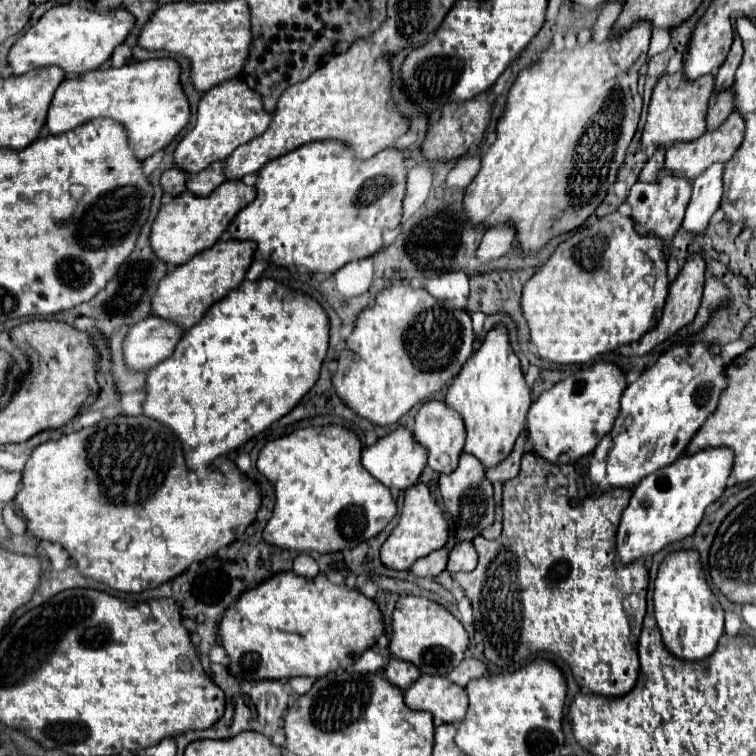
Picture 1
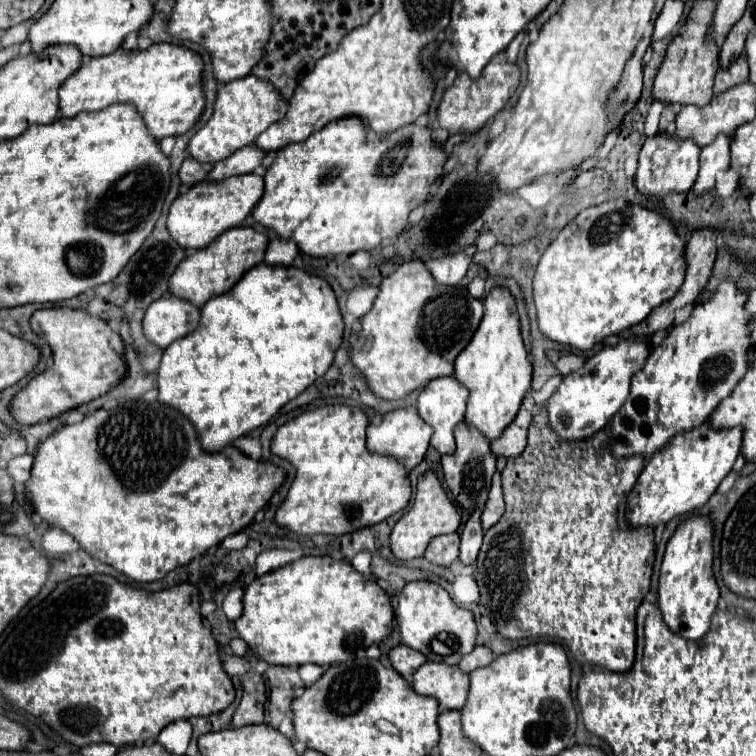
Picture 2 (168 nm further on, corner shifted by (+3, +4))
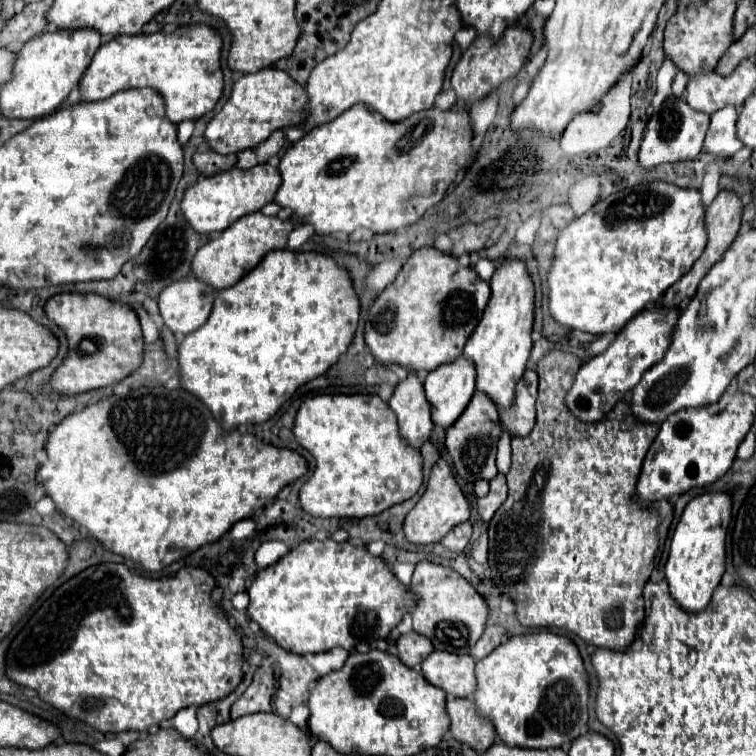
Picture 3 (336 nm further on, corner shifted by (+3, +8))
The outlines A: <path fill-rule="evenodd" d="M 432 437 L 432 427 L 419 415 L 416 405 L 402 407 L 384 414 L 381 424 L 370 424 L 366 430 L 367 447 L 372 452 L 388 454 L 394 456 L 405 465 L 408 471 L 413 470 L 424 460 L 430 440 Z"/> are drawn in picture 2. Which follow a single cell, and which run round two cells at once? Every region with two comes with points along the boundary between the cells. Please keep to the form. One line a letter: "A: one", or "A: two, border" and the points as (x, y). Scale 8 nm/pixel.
A: one

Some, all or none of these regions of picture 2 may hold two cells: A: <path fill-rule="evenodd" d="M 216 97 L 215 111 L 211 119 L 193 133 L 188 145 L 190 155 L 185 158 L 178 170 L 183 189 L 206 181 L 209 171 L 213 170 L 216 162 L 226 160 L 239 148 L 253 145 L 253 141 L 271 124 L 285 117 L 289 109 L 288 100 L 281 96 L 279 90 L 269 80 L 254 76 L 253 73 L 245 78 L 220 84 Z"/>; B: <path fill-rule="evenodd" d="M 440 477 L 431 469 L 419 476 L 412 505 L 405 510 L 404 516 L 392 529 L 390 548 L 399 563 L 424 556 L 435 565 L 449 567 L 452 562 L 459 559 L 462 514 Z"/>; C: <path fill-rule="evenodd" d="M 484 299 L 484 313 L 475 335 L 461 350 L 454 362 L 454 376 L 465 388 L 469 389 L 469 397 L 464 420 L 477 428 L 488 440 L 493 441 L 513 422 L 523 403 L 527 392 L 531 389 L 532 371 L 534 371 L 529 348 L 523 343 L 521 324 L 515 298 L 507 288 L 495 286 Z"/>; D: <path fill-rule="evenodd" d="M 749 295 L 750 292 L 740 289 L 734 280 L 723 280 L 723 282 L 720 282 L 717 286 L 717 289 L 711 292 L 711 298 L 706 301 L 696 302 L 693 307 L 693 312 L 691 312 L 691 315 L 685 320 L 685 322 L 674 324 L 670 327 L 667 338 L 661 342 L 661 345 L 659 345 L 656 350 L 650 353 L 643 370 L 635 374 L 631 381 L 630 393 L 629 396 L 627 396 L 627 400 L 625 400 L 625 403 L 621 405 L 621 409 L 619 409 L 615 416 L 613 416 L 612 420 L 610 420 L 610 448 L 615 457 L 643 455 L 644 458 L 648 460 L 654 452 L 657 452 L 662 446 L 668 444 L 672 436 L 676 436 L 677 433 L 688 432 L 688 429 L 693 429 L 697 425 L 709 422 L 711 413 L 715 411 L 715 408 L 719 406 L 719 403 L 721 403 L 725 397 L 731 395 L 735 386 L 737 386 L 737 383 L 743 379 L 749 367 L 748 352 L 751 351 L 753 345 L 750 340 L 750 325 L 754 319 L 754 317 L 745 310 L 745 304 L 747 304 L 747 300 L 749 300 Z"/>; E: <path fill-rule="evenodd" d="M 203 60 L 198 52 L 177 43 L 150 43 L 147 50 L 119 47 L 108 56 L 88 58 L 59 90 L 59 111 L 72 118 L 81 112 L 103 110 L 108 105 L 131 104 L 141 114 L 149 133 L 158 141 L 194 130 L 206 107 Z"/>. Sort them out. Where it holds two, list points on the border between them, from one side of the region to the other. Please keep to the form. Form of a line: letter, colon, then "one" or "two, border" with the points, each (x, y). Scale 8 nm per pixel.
A: two, border (190, 154), (200, 161), (210, 162), (213, 165)
B: two, border (458, 532), (453, 531), (436, 535), (428, 543), (424, 555)
C: one
D: one
E: one

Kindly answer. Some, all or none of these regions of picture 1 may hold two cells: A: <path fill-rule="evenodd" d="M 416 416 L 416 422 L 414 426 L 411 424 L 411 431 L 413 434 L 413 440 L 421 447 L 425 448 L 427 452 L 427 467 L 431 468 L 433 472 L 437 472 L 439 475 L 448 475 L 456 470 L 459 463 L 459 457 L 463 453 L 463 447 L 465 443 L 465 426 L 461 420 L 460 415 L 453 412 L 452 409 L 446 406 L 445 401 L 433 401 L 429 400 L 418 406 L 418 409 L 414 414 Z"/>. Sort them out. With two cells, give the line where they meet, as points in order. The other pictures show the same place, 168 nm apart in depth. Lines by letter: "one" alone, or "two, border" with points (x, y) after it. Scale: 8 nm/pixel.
A: one

